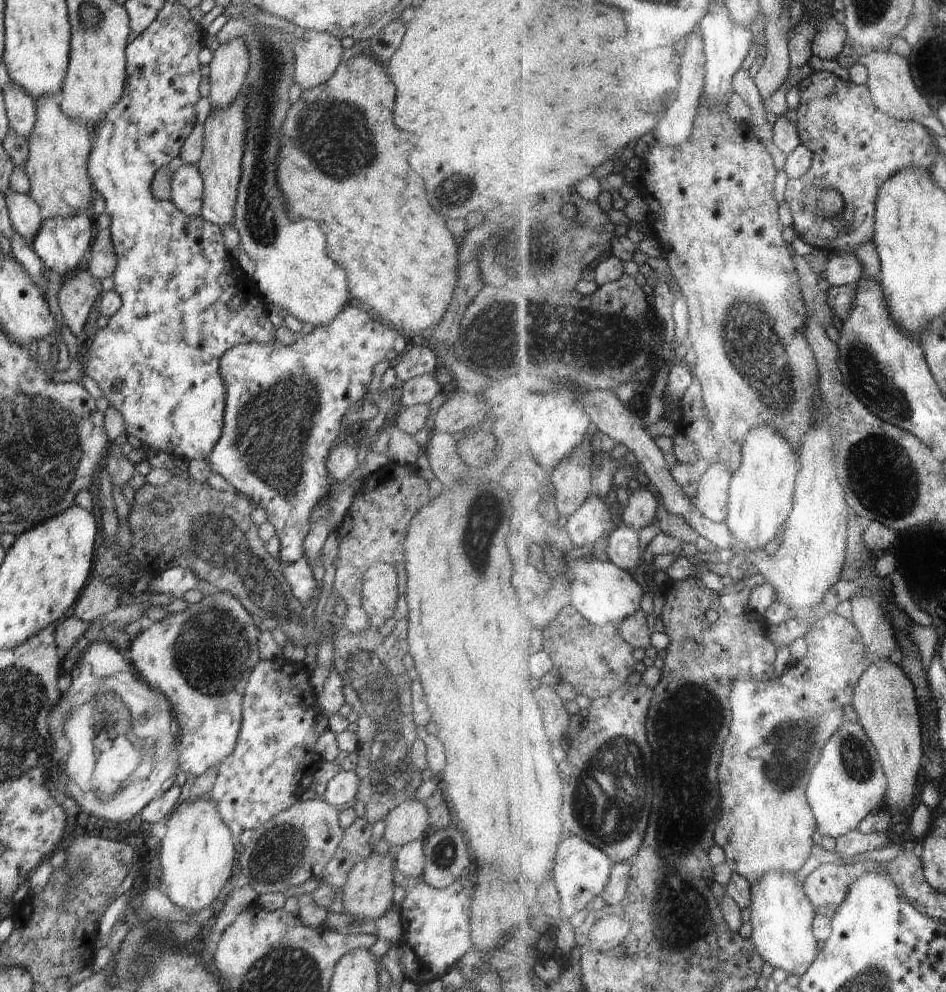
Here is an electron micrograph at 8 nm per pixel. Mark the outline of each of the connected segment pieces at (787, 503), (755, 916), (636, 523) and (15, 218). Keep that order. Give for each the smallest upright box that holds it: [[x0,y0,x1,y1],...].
[[726,425,800,550],[750,871,821,976],[622,487,661,532],[4,189,45,246]]

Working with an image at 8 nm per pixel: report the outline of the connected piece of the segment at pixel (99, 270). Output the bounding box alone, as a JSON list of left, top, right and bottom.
[85,228,117,280]

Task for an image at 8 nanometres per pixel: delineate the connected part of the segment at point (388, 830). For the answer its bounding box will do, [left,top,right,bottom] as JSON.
[383,799,430,847]

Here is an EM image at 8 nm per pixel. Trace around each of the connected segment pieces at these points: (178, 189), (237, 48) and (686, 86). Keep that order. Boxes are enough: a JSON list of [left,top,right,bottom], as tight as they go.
[[171,164,203,217],[210,37,249,108],[654,27,707,147]]

